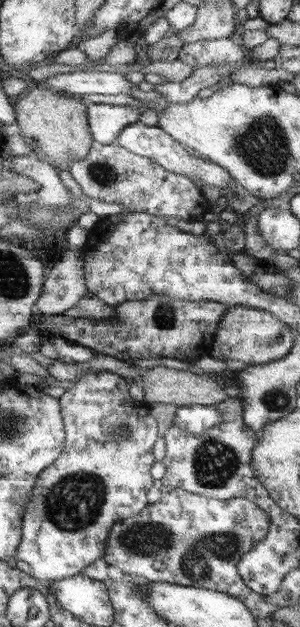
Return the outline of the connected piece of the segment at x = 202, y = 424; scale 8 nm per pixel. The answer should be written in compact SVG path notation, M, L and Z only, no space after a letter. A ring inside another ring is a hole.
M192 405L180 407L176 413L174 424L182 430L187 430L191 434L200 435L205 430L219 425L224 421L223 414L216 405Z

